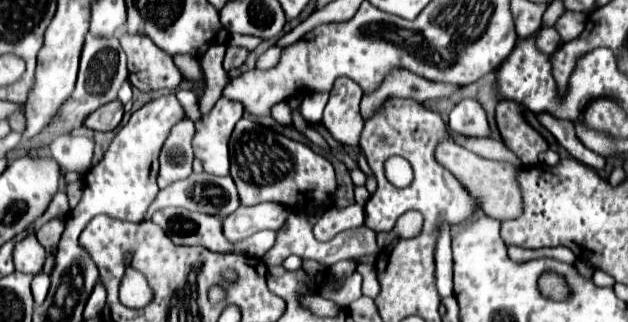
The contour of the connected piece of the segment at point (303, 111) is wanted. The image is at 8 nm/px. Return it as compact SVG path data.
M308 94L302 98L298 112L310 126L316 126L322 120L322 112L324 112L326 102L328 102L328 94Z

